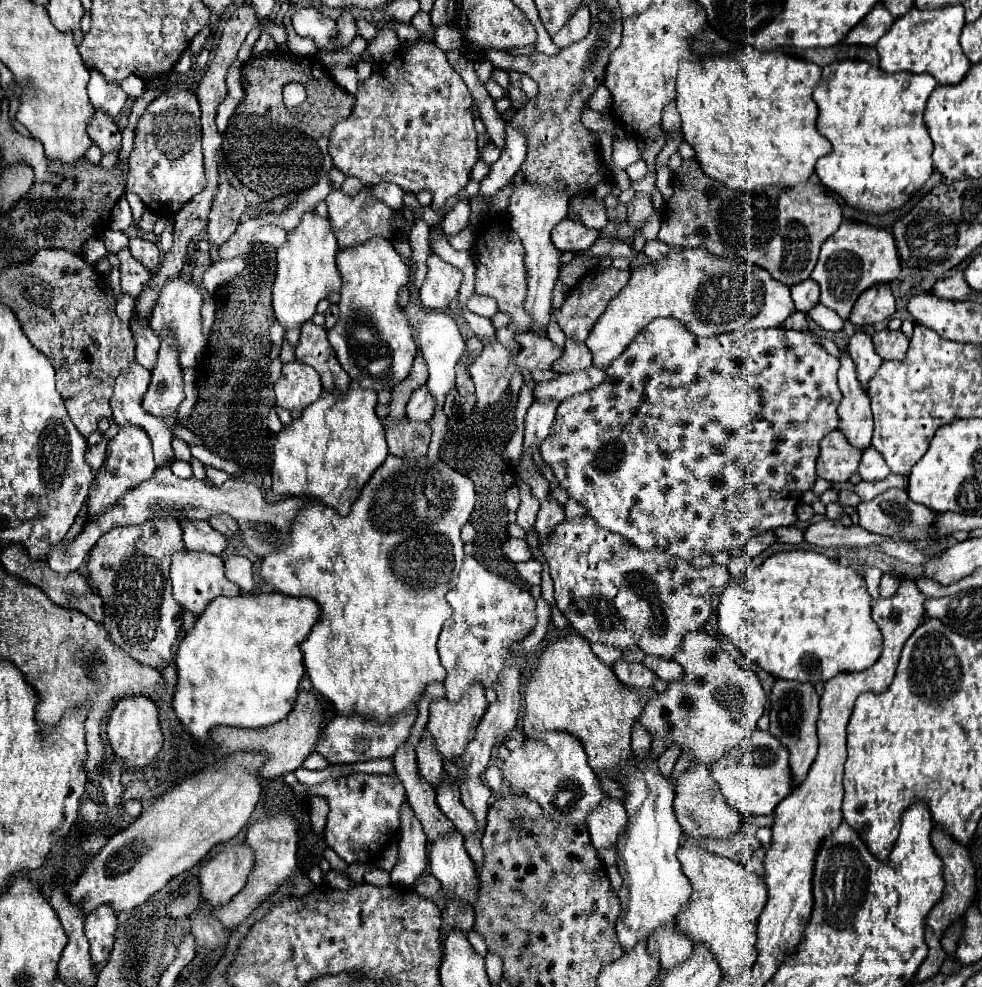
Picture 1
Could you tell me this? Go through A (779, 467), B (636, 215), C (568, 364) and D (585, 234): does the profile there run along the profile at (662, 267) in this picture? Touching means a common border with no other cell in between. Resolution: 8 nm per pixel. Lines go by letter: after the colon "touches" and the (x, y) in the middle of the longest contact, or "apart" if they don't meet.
A: touches (688, 331)
B: apart
C: touches (590, 352)
D: apart

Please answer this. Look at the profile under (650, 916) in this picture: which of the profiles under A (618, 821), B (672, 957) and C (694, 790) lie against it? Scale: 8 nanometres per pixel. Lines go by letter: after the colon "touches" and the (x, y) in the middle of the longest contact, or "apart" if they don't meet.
A: touches (626, 823)
B: touches (659, 928)
C: touches (673, 808)

